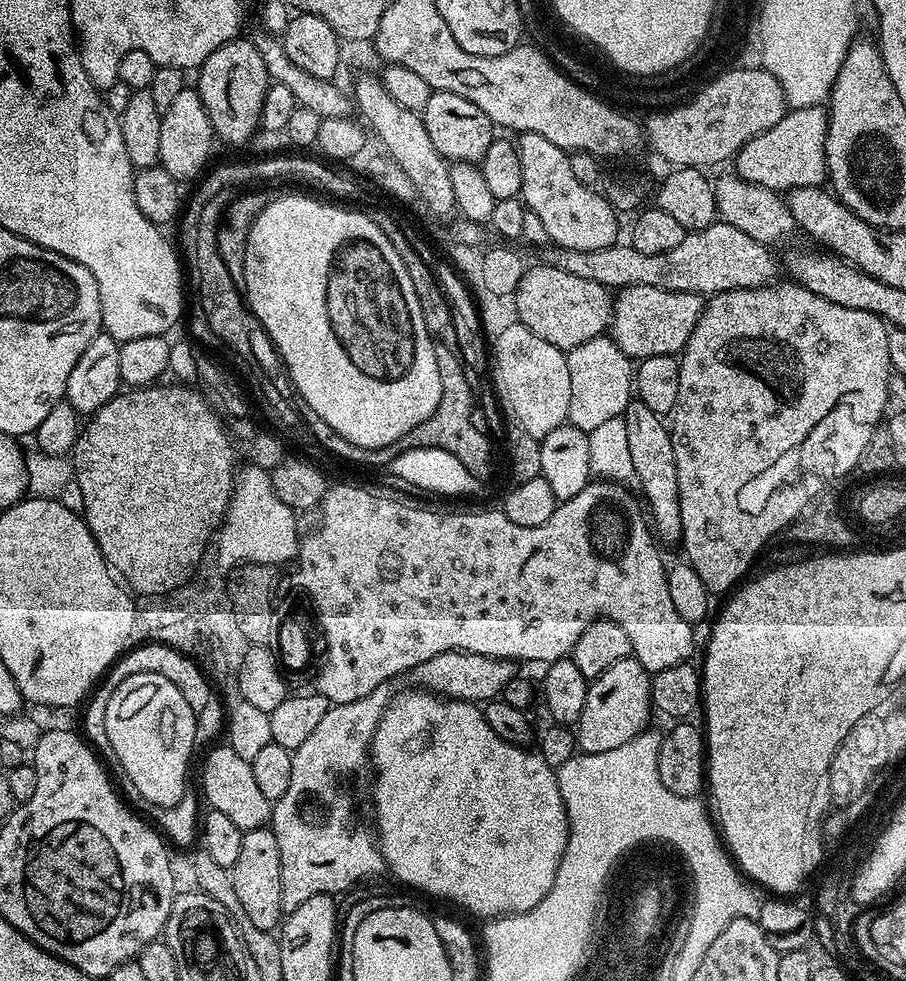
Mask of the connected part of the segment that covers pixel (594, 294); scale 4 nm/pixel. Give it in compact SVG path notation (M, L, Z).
M538 262L524 273L522 282L518 282L515 300L517 302L517 318L525 324L538 338L546 338L554 346L571 350L589 342L595 336L603 336L608 323L614 320L614 296L603 284L590 278L578 278L575 274L566 274L566 270L556 269L553 265Z

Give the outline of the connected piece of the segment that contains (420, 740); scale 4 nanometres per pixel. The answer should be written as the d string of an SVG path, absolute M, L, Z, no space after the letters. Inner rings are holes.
M412 692L397 700L395 697L385 708L384 717L381 718L376 733L372 735L370 764L376 767L376 789L372 792L372 804L376 807L375 831L378 833L378 847L384 863L389 873L392 872L402 883L412 888L421 888L424 892L433 892L436 896L445 896L476 916L499 918L514 912L529 912L557 887L556 875L568 845L568 812L564 809L556 773L535 751L525 750L498 738L498 734L494 734L494 730L488 725L488 719L479 703L453 700L432 692Z

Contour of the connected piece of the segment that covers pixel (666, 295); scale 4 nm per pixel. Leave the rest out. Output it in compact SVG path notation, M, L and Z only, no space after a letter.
M634 286L618 292L618 343L633 362L650 358L654 354L676 356L684 351L686 342L700 317L702 300L694 292L667 292L658 286Z

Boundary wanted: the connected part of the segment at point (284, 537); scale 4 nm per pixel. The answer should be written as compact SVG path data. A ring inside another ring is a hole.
M253 463L245 468L243 465L237 471L228 510L218 528L220 541L214 544L214 551L216 563L224 570L231 570L238 564L246 563L281 566L280 564L286 563L287 560L295 561L298 556L297 513L290 506L286 506L282 498L278 498L269 469L259 463Z

